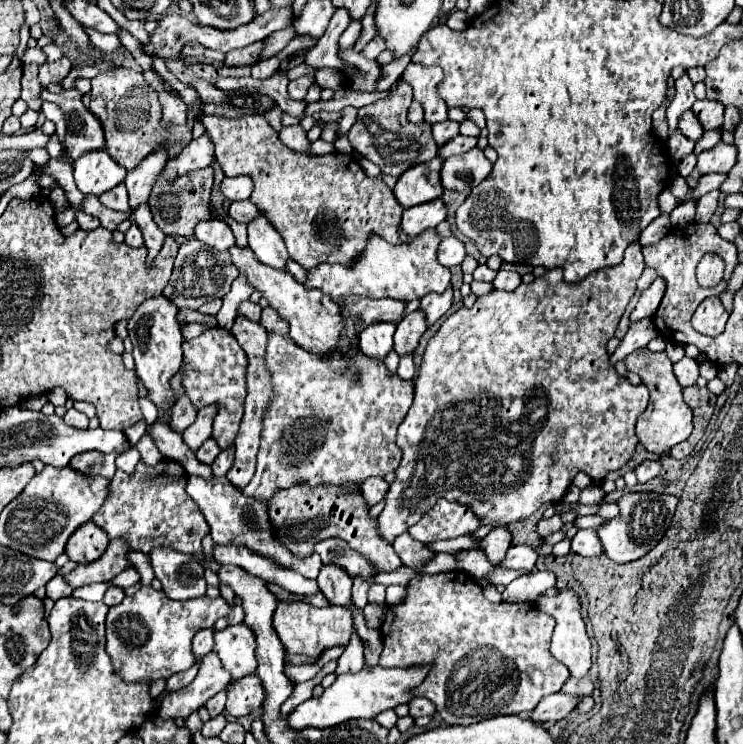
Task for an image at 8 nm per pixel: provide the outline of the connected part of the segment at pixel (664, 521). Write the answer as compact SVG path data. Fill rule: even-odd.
M625 493L617 501L621 507L619 517L607 521L597 531L603 543L605 555L615 563L629 563L647 555L663 539L665 531L669 529L677 501L679 501L677 497L661 495L661 493Z

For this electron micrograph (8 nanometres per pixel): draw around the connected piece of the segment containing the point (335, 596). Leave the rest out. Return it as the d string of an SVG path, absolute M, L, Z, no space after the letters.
M331 565L323 567L319 577L317 577L317 583L319 583L321 593L325 595L325 599L331 605L339 605L339 607L351 605L351 585L353 585L353 581L339 567L331 567Z

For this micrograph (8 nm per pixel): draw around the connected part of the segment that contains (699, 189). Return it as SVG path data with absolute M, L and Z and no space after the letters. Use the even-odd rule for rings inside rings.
M709 173L709 175L703 175L701 181L699 181L699 185L691 189L691 195L693 195L695 199L699 199L703 193L709 193L709 191L713 191L713 189L719 189L725 179L727 179L727 175L723 175L723 173Z

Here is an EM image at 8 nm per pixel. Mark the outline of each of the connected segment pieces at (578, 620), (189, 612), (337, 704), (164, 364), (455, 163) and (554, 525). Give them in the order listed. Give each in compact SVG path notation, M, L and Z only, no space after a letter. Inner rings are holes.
M559 591L553 597L543 595L535 605L541 607L541 611L553 615L555 621L557 621L555 631L553 631L553 641L551 641L553 657L559 663L563 663L573 677L585 677L591 669L591 641L585 633L585 623L583 623L583 617L581 617L581 605L579 605L577 595L573 591Z
M143 585L133 597L125 597L107 613L107 653L125 681L137 679L169 679L169 675L185 671L195 661L191 653L191 639L201 629L213 629L219 617L229 617L233 625L241 623L243 607L229 607L223 597L209 599L207 595L173 601L165 591L155 591Z
M365 665L357 673L341 673L337 675L335 683L323 691L321 697L307 699L301 703L291 715L289 715L289 725L291 727L333 727L349 719L375 719L381 711L395 709L401 703L409 703L413 699L411 691L427 677L429 665L417 665L417 667L407 667L407 669L385 669L381 665Z
M163 295L157 299L149 299L141 303L141 307L135 311L133 319L129 319L129 339L133 343L133 357L135 357L135 373L141 379L143 387L149 393L149 399L155 403L155 407L165 413L173 401L175 401L175 391L171 389L171 379L177 375L183 363L181 355L181 327L175 319L177 307L169 303Z
M473 147L469 153L453 155L443 161L441 185L443 189L469 193L475 185L487 179L491 169L493 169L493 163L483 155L479 147Z
M553 515L551 519L541 519L541 521L539 521L537 533L539 533L541 537L547 537L547 535L551 535L551 533L559 531L561 527L563 527L563 521L561 521L561 517L559 517L559 515Z

